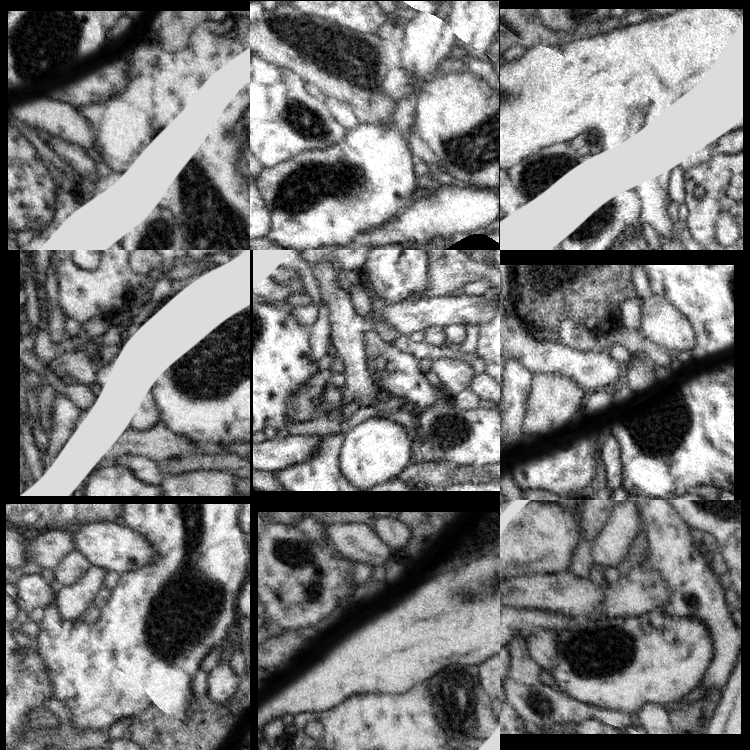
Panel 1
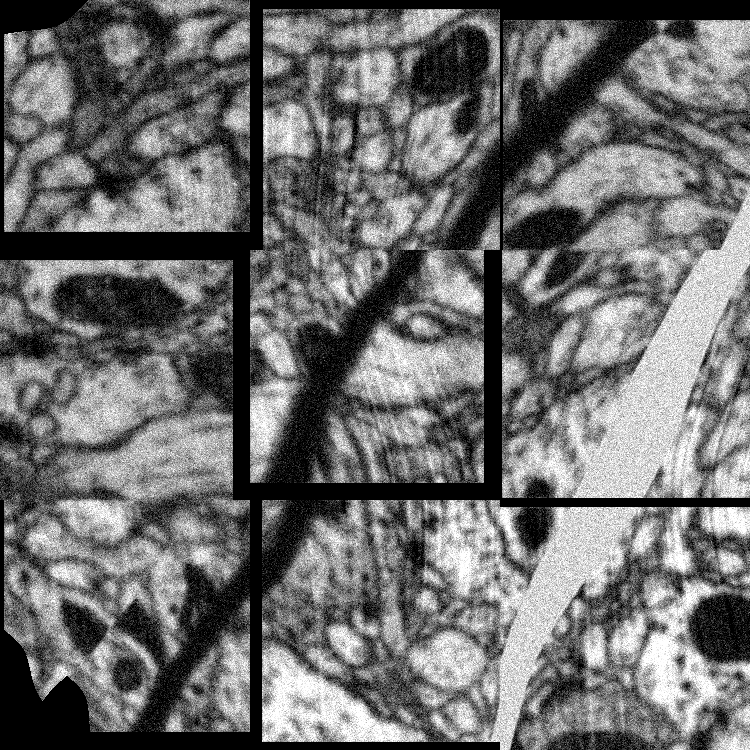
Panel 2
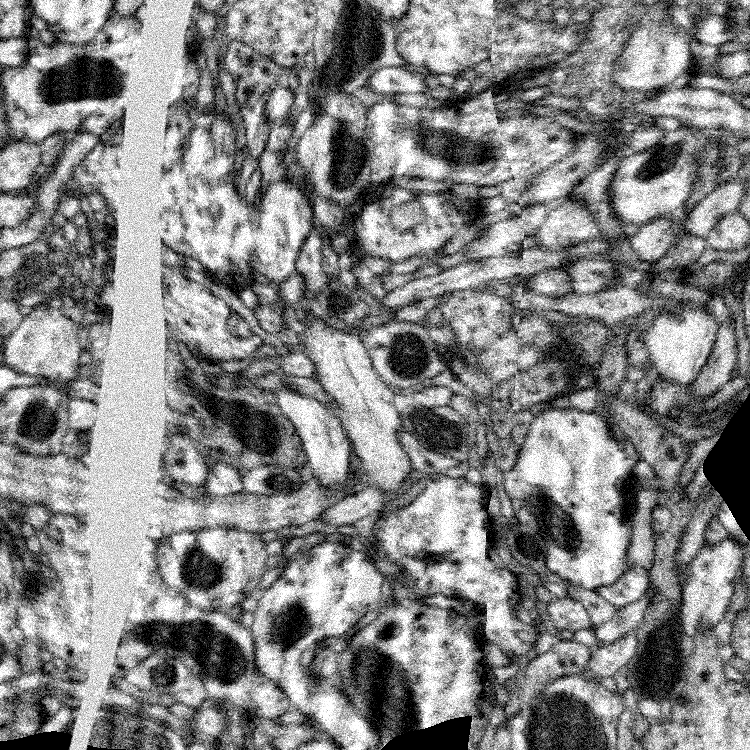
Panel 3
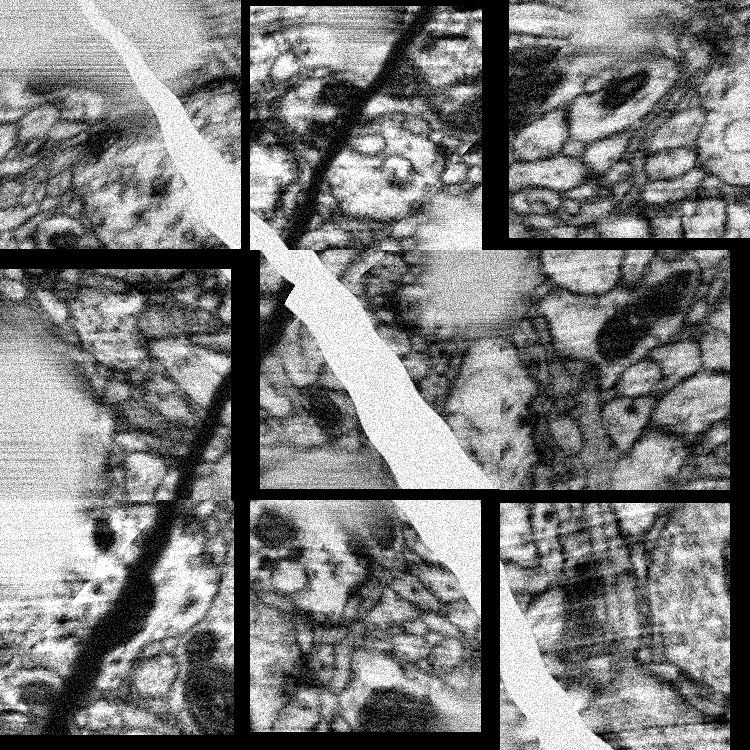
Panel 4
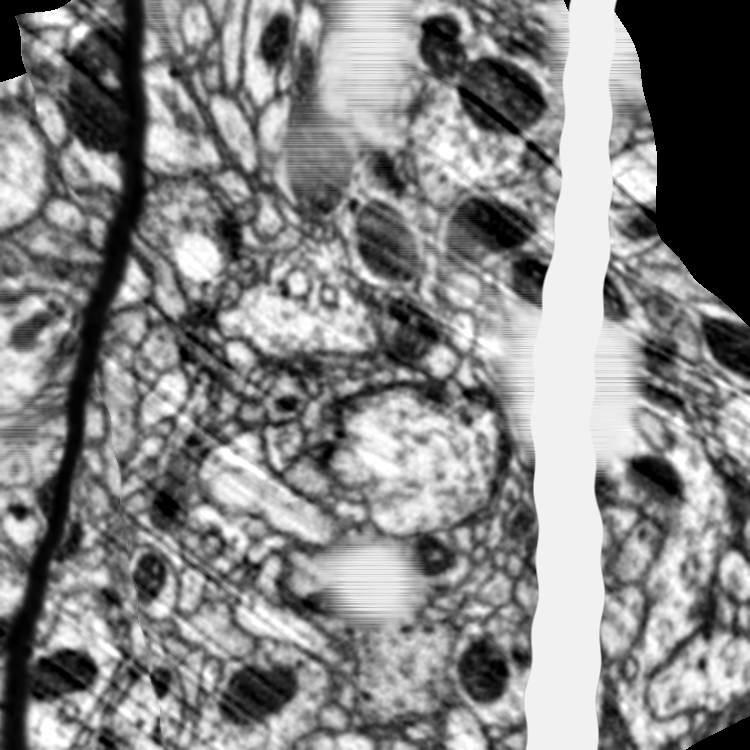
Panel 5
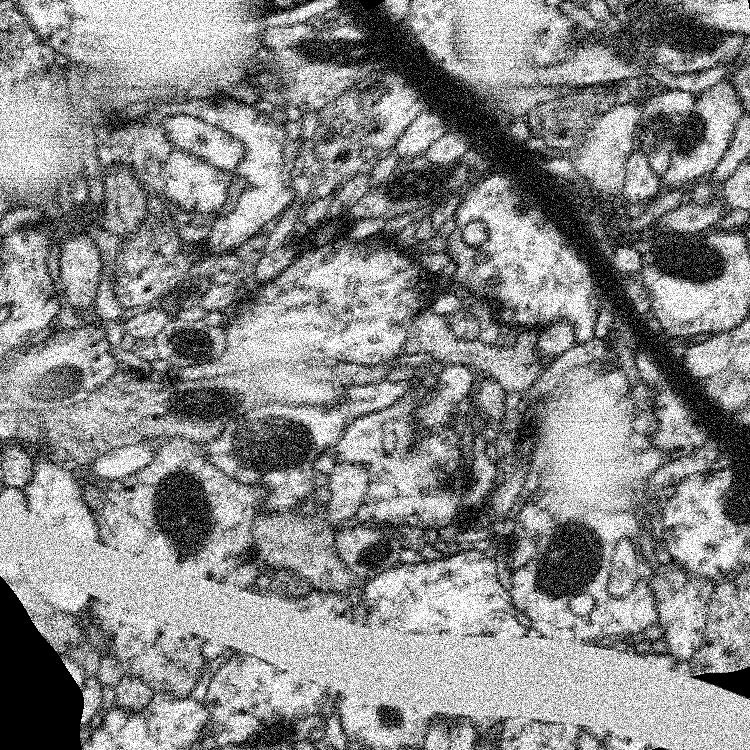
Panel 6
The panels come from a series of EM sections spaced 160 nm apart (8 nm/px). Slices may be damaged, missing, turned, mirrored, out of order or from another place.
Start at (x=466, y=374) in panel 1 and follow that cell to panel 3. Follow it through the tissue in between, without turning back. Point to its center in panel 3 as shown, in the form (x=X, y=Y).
(x=651, y=244)

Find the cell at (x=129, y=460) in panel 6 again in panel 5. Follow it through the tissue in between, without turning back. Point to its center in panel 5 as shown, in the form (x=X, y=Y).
(x=251, y=612)

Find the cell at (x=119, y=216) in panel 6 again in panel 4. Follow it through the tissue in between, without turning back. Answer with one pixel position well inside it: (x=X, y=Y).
(x=34, y=125)

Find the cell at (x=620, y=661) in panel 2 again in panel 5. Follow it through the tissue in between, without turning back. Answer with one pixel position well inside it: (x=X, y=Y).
(x=616, y=618)

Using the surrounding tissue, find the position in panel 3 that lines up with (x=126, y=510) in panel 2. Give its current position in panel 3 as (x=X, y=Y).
(x=331, y=573)

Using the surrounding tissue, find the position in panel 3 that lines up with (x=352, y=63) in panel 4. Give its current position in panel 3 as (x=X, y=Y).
(x=346, y=94)

